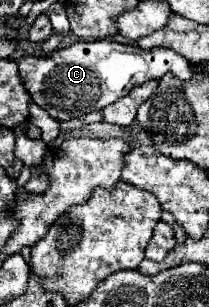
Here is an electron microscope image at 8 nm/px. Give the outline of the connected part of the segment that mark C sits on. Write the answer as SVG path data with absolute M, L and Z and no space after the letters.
M114 40L76 42L46 56L28 54L20 58L18 68L32 100L60 122L80 118L94 110L102 110L104 106L120 100L134 86L144 84L152 78L160 80L166 72L172 72L180 80L192 78L192 66L188 64L188 60L172 50L154 48L150 52L144 52L138 46L128 46Z

